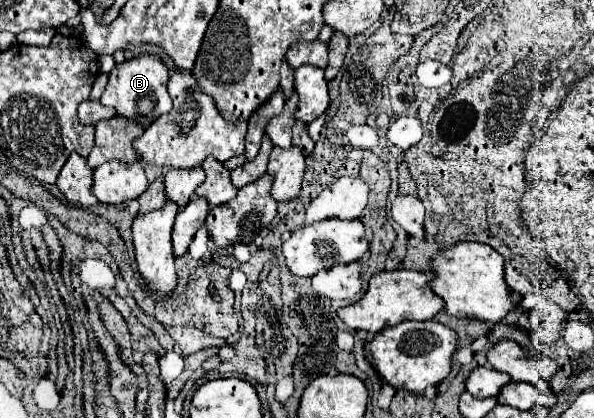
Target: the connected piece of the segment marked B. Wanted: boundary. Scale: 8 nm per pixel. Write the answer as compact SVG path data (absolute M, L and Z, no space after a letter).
M141 55L137 59L115 65L109 75L109 83L101 95L101 103L115 109L115 115L135 121L139 127L147 129L155 119L171 109L171 97L167 93L169 73L157 55Z

